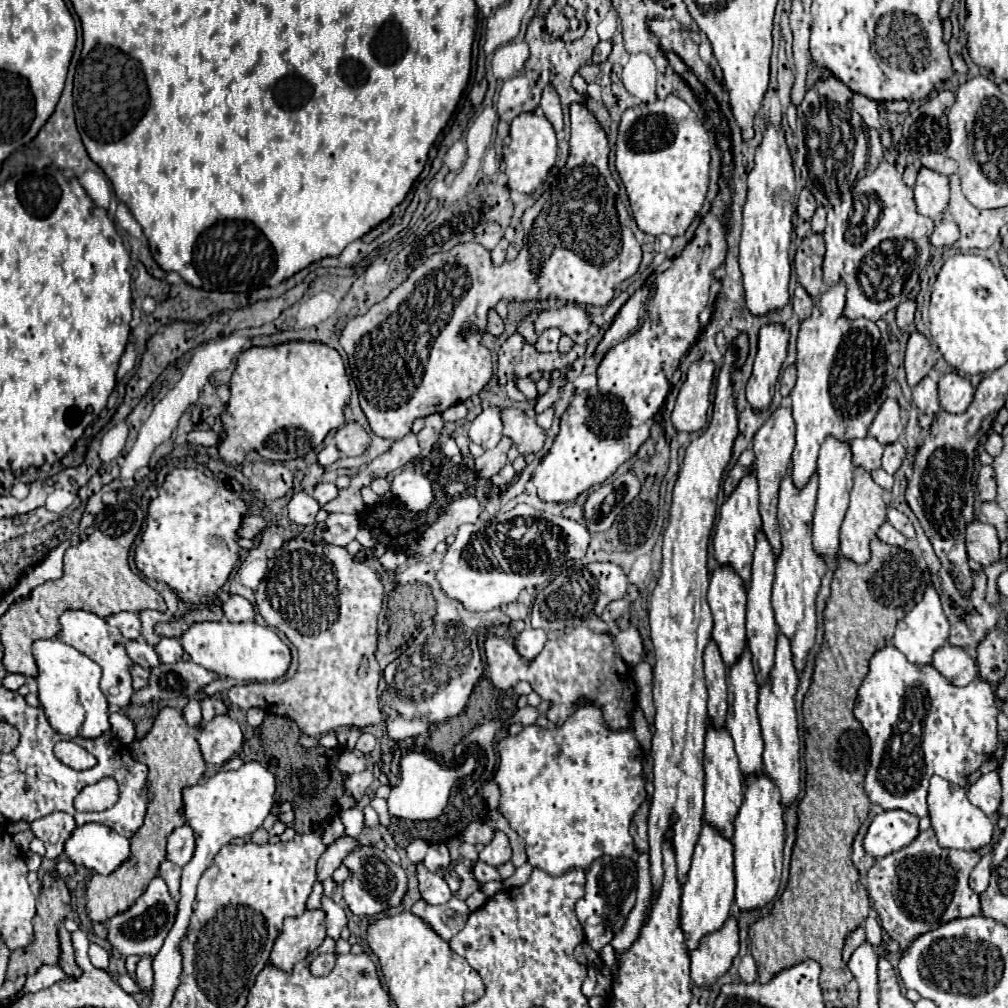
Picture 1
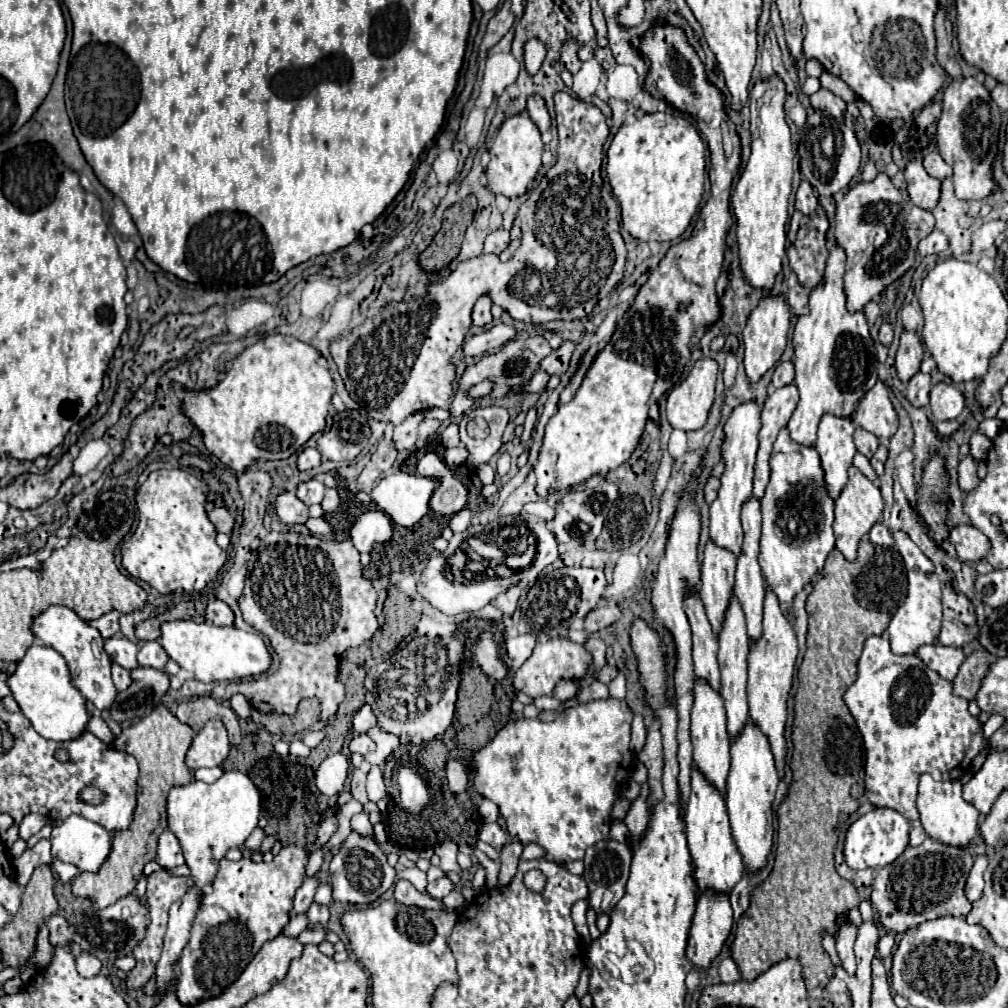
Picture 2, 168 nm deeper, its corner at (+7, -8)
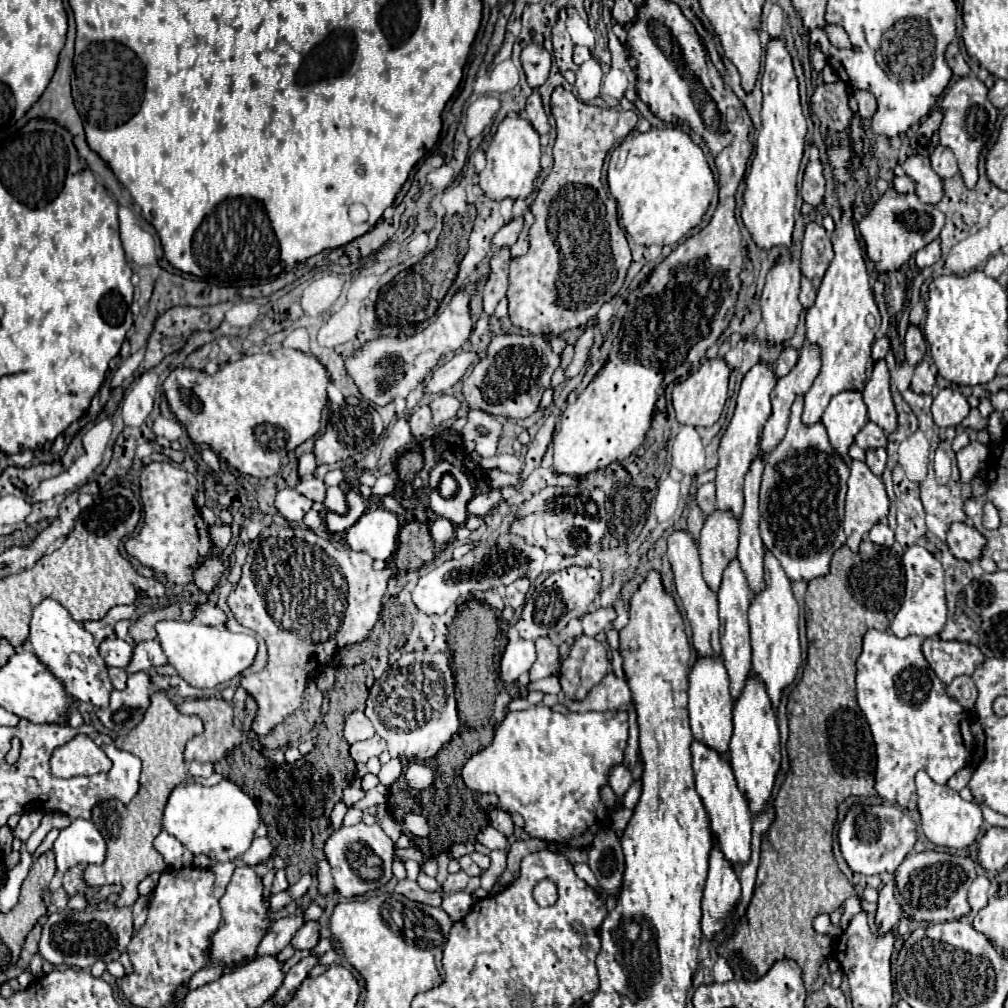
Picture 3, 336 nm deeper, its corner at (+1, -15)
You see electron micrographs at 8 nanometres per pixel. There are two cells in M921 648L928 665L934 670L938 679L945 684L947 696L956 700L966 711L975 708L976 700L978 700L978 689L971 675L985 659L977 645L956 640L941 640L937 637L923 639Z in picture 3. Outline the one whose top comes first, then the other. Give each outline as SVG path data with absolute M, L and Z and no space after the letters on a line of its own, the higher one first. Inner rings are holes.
M926 638L921 648L928 665L945 686L958 676L971 676L985 659L975 643Z
M958 676L952 680L952 683L945 686L945 689L947 696L956 700L966 711L975 708L976 700L978 700L978 689L971 676Z

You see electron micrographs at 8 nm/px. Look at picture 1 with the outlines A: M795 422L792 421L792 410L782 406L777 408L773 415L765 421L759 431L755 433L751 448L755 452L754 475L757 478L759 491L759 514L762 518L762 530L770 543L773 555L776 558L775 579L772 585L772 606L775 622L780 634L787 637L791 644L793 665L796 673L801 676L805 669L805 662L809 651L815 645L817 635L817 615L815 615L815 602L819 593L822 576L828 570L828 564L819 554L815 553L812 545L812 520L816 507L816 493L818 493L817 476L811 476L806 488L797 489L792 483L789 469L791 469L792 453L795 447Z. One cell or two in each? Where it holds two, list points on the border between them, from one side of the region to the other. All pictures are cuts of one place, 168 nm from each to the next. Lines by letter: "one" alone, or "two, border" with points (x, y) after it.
A: two, border (788, 470), (780, 482), (777, 495), (776, 520), (781, 544), (780, 553), (777, 558)

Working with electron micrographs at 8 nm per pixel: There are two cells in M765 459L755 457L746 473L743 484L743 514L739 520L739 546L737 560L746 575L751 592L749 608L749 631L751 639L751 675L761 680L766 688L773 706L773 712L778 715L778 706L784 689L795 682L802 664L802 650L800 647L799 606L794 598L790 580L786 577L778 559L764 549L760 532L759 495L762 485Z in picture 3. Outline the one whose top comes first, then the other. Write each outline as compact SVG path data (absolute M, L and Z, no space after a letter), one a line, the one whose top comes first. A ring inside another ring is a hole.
M755 457L746 473L743 484L743 514L739 520L739 546L737 560L746 575L751 595L758 595L765 585L764 543L760 532L759 495L762 485L765 459Z
M765 550L763 580L765 585L762 592L751 597L749 608L751 675L764 684L773 712L778 715L782 693L787 686L795 682L802 664L802 650L798 636L799 606L793 596L786 572L769 550Z

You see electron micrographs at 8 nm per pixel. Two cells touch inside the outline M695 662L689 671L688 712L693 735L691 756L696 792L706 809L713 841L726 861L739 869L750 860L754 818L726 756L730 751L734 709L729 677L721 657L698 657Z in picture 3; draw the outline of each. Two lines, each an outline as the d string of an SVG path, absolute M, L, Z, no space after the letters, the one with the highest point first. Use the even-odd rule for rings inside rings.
M698 657L689 671L688 712L693 741L701 741L718 753L728 755L733 733L734 703L729 677L721 657Z
M701 741L692 742L691 756L696 792L706 809L713 841L718 845L718 849L721 849L722 855L730 865L735 869L743 868L750 860L754 818L744 793L737 786L737 779L728 756L718 753Z

